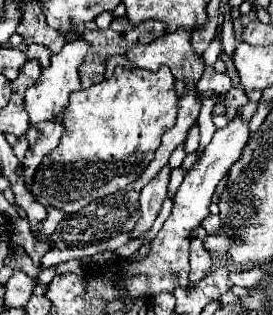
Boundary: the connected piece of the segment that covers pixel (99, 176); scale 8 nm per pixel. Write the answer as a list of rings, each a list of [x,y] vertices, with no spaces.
[[[166,66],[158,72],[142,70],[142,68],[118,68],[110,80],[102,80],[88,90],[78,90],[70,94],[70,102],[60,114],[60,122],[64,124],[64,134],[60,144],[46,154],[46,160],[34,172],[34,182],[30,186],[30,194],[44,208],[60,208],[66,214],[74,214],[88,206],[94,200],[106,198],[142,174],[142,170],[154,158],[154,150],[158,148],[160,136],[174,126],[178,96],[174,90],[174,76]]]

